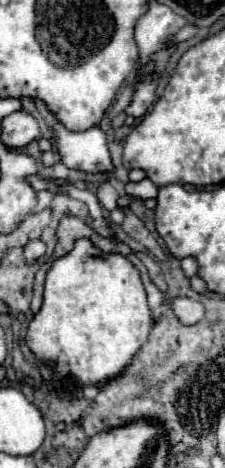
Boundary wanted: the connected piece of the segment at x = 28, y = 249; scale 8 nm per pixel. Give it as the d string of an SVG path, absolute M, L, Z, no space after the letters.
M31 240L31 242L25 244L25 258L27 258L27 262L35 262L35 260L44 256L46 246L42 241L41 243L43 244L43 251L41 251L41 247L37 245L37 240Z

